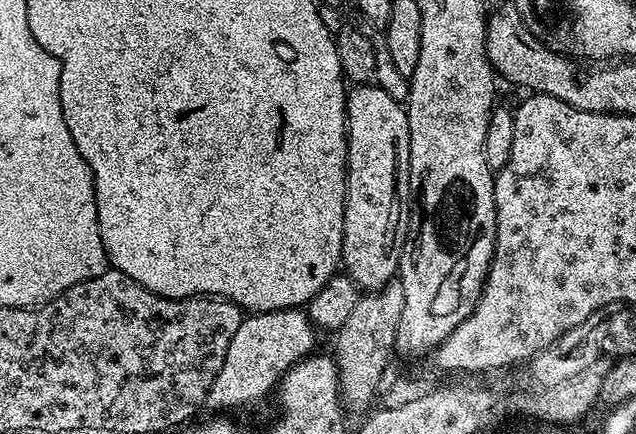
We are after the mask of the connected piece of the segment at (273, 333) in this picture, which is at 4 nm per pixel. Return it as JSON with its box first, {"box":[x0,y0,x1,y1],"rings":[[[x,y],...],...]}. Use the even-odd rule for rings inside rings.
{"box":[206,308,317,408],"rings":[[[297,308],[248,315],[237,326],[233,342],[229,342],[229,354],[225,354],[225,362],[209,390],[206,407],[243,408],[265,399],[270,392],[272,395],[283,375],[316,351],[315,335],[317,329],[306,311]]]}

